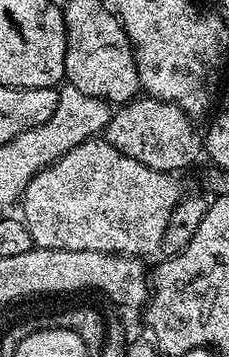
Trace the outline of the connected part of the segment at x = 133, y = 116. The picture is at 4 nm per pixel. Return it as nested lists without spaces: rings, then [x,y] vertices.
[[[142,95],[127,104],[120,105],[110,115],[109,124],[104,130],[103,138],[115,150],[125,156],[143,162],[151,170],[177,174],[180,168],[189,168],[203,156],[203,136],[197,133],[196,123],[191,122],[174,104],[157,100],[153,96]]]

